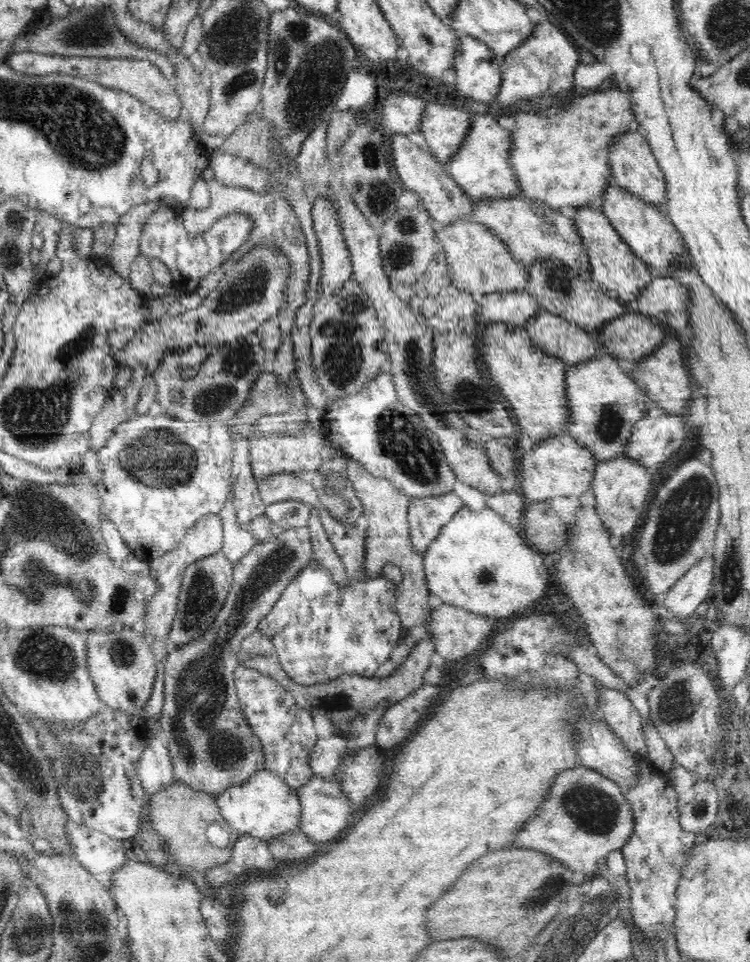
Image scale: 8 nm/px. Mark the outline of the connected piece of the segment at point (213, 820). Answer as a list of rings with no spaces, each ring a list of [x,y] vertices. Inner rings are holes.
[[[178,780],[169,788],[156,792],[146,799],[145,809],[147,812],[144,819],[152,821],[152,827],[167,840],[168,852],[172,858],[192,872],[204,874],[206,870],[226,865],[234,855],[232,846],[240,836],[240,833],[235,828],[232,829],[226,819],[222,817],[220,807],[216,805],[215,799],[214,795],[193,790]],[[212,824],[218,824],[220,828],[231,832],[232,836],[224,848],[213,846],[207,839],[208,834],[206,832],[208,832],[208,826],[212,826]]]

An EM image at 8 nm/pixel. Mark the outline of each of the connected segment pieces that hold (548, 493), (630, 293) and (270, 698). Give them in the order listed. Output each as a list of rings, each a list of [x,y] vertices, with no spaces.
[[[564,432],[560,435],[548,436],[529,452],[517,450],[517,453],[518,463],[520,463],[518,471],[522,477],[519,494],[527,502],[548,501],[558,496],[578,496],[583,499],[591,492],[590,484],[599,462],[572,435]]]
[[[599,206],[576,207],[576,214],[572,220],[589,255],[587,258],[590,259],[590,281],[600,284],[605,292],[614,294],[622,304],[636,303],[653,280],[653,275],[649,272],[647,265],[642,259],[638,259],[622,241],[618,231],[614,230],[610,220],[606,218]]]
[[[239,664],[234,670],[234,684],[246,721],[262,742],[265,755],[264,768],[282,776],[293,789],[298,790],[306,785],[316,776],[310,767],[310,754],[318,743],[312,713],[300,708],[290,691],[259,670]]]

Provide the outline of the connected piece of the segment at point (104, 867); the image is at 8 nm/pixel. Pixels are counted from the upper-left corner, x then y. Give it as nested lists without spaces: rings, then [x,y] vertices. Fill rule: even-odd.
[[[70,821],[66,837],[73,848],[73,858],[92,874],[113,874],[129,861],[124,844],[103,832],[90,830]]]

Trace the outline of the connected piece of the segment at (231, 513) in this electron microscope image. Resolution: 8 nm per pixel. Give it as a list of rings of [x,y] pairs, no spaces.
[[[231,486],[230,492],[228,492],[228,500],[224,504],[224,508],[219,512],[222,518],[223,525],[223,547],[221,551],[228,557],[230,564],[234,566],[250,549],[257,543],[253,534],[248,529],[242,529],[240,522],[238,521],[238,516],[236,515],[236,509],[231,497]]]

